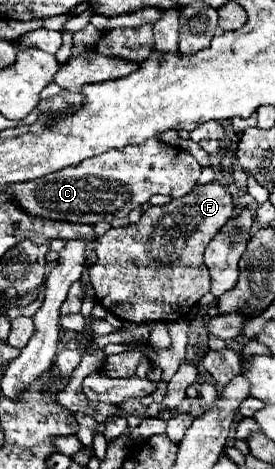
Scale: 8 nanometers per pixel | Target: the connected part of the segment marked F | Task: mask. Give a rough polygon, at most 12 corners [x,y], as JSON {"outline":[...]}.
{"outline":[[208,183],[108,229],[88,269],[128,323],[180,321],[210,291],[232,215]]}

